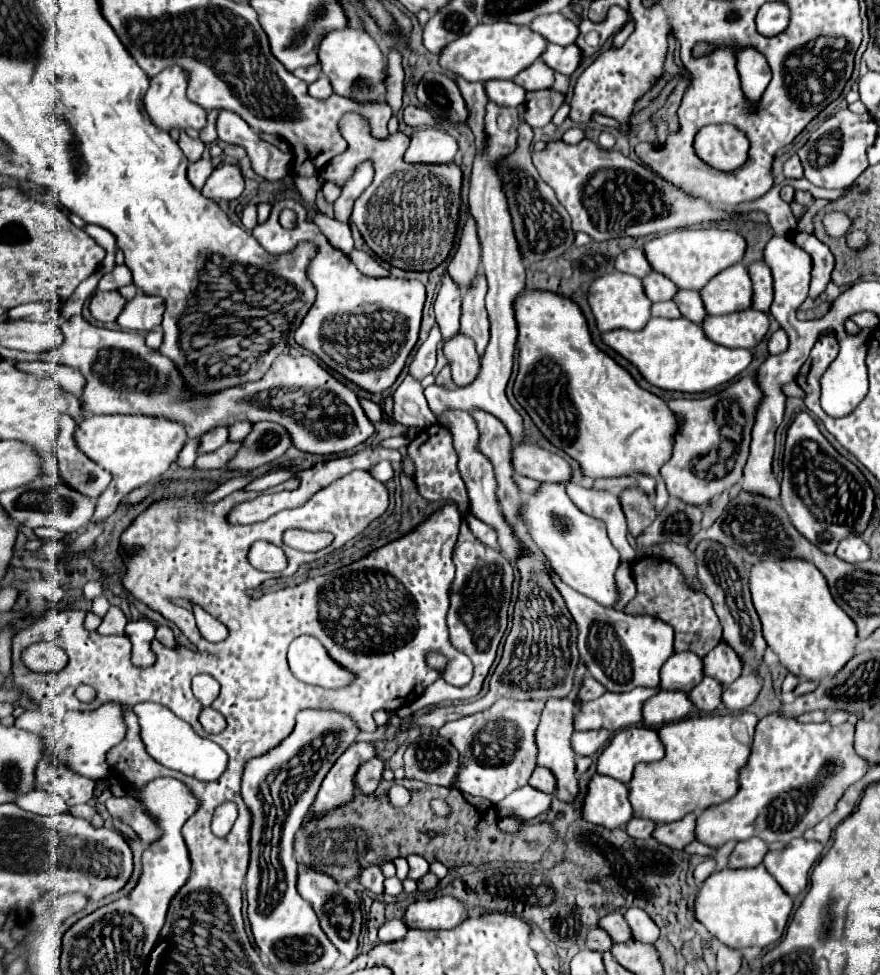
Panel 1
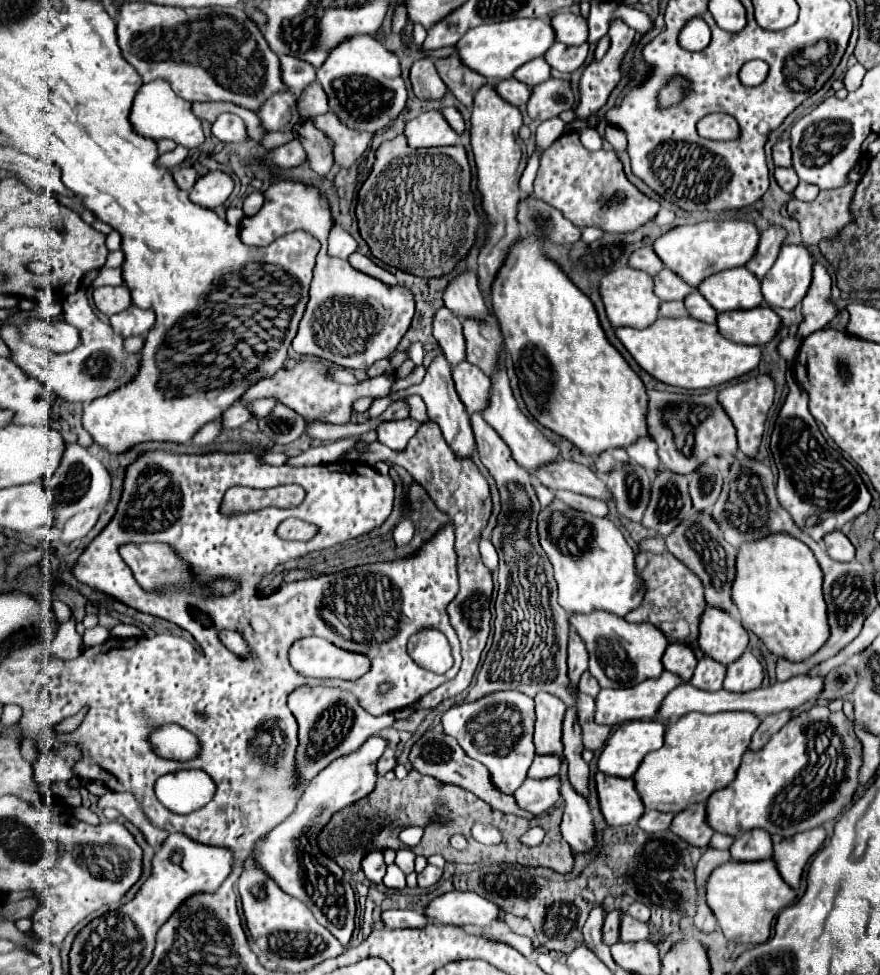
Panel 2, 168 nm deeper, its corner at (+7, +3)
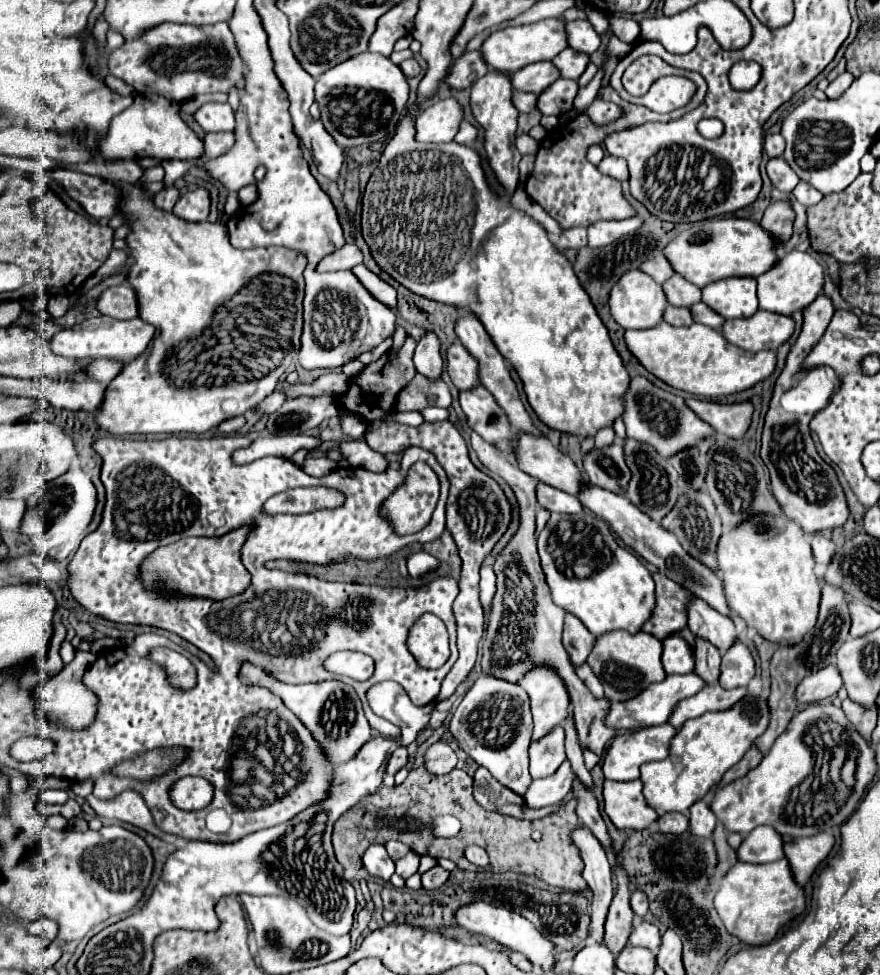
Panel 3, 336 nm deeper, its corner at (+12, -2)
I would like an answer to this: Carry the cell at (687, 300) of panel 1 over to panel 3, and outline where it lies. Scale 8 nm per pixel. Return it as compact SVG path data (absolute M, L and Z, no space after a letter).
M704 302L694 304L694 306L690 308L690 312L692 312L692 316L694 316L694 322L700 322L700 324L710 326L710 328L716 328L716 330L720 330L720 328L724 326L724 322L726 322L718 312L714 312L712 308L708 308Z

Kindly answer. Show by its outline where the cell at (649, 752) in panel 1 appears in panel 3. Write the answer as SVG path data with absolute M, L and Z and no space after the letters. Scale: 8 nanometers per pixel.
M662 724L662 726L650 726L650 728L640 728L636 732L626 732L626 734L618 734L604 758L602 770L604 776L608 780L636 780L640 778L640 766L646 762L656 762L656 760L664 760L668 758L670 752L670 740L674 738L676 728L672 724Z

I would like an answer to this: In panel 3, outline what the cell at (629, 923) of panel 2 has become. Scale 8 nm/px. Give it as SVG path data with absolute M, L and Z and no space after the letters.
M636 920L632 936L630 936L630 944L642 946L642 948L648 948L648 950L656 950L660 946L660 932L654 924Z

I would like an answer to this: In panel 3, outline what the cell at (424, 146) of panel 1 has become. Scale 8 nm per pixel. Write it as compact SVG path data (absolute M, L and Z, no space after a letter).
M444 98L426 108L416 120L418 142L452 142L460 124L464 122L464 110L456 98Z

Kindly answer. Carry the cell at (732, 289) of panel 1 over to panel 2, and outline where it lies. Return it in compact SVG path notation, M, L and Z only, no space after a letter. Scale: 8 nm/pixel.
M745 267L715 273L697 289L719 313L733 309L753 309L763 299L759 279Z

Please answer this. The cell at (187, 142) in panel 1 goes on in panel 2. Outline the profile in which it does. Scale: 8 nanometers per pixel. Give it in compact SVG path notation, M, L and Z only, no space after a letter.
M177 145L173 151L163 153L163 155L159 157L159 163L161 163L163 167L167 167L167 169L175 169L175 167L179 167L179 165L181 165L181 163L187 159L187 155L189 155L187 147Z

